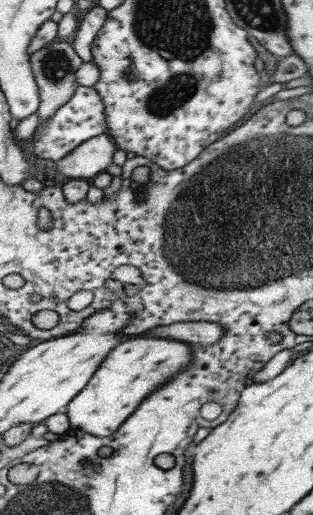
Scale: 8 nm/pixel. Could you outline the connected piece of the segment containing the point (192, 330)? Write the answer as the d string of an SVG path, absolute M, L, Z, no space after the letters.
M200 321L200 323L176 323L170 327L162 325L149 329L140 336L156 336L166 337L166 339L184 339L188 343L204 343L204 345L216 345L222 337L224 337L226 329L220 323L208 323L208 321Z

